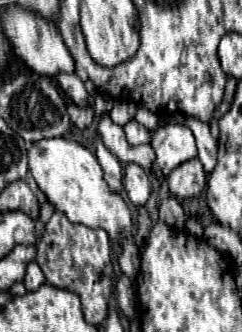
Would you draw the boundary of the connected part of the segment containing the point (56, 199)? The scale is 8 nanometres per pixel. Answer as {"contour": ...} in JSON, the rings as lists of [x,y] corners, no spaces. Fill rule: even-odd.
{"contour":[[[54,137],[42,139],[32,145],[28,151],[28,165],[30,173],[36,179],[40,191],[48,197],[48,201],[72,223],[82,223],[92,229],[104,229],[110,235],[112,245],[120,245],[118,263],[126,277],[136,279],[138,275],[138,247],[132,239],[132,213],[124,197],[108,187],[102,177],[102,169],[94,153],[90,153],[84,145],[74,139]]]}

